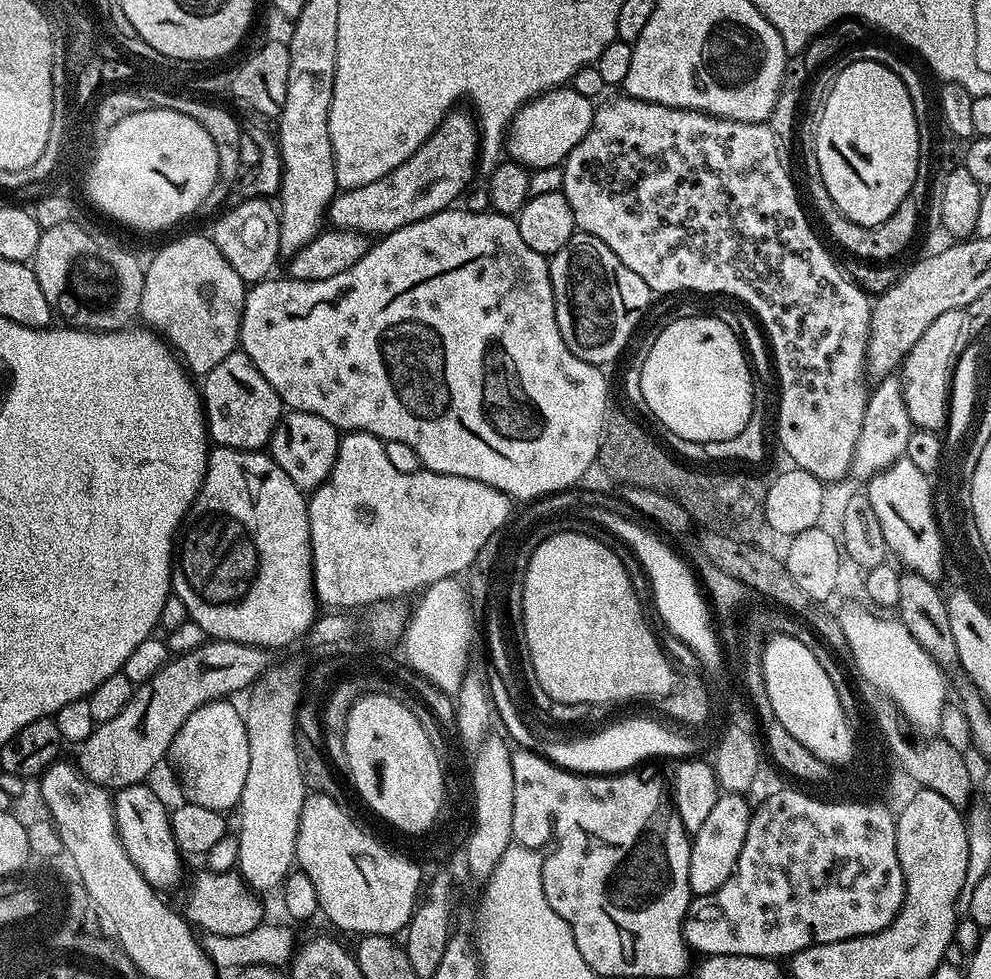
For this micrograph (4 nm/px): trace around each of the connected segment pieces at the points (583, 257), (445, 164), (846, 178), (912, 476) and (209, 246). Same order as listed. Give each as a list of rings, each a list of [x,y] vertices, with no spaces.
[[[577,230],[550,260],[554,306],[562,342],[586,362],[608,363],[623,350],[640,324],[654,293],[630,266],[622,266],[618,254],[598,238]]]
[[[460,111],[449,112],[448,117],[437,126],[436,132],[430,134],[428,141],[405,164],[381,180],[337,194],[328,207],[327,223],[333,229],[362,232],[369,238],[379,238],[453,207],[473,183],[472,171],[477,171],[480,151],[478,125],[467,111]]]
[[[854,61],[852,65],[839,69],[833,75],[831,87],[828,90],[833,95],[833,101],[826,102],[824,124],[818,126],[818,146],[815,148],[817,164],[822,172],[822,180],[826,184],[826,190],[830,194],[834,206],[842,215],[850,218],[850,222],[858,222],[862,226],[873,228],[882,222],[886,222],[886,218],[890,218],[890,214],[894,214],[894,210],[898,210],[898,206],[902,206],[902,198],[906,198],[914,192],[915,178],[919,174],[919,160],[922,157],[922,151],[920,151],[922,138],[917,133],[915,114],[910,110],[906,88],[895,79],[892,70],[876,61]]]
[[[901,458],[892,463],[884,472],[879,472],[866,484],[866,495],[870,498],[870,506],[874,506],[874,514],[878,518],[878,526],[882,526],[882,538],[886,538],[886,546],[893,557],[904,563],[909,572],[922,574],[922,578],[933,582],[939,581],[939,576],[945,575],[946,565],[943,538],[936,524],[936,512],[933,508],[934,484],[929,476],[922,474],[914,462]]]
[[[211,235],[204,236],[180,236],[177,240],[169,242],[165,248],[160,248],[152,256],[152,261],[147,261],[144,269],[144,281],[142,282],[142,302],[140,303],[139,319],[157,336],[168,341],[169,348],[176,353],[181,364],[193,377],[203,378],[206,374],[210,374],[210,370],[214,370],[214,366],[218,366],[218,362],[222,362],[222,358],[226,358],[226,354],[237,351],[240,343],[240,319],[242,318],[242,310],[244,309],[244,293],[246,285],[242,278],[238,278],[237,271],[234,266],[230,266],[230,262],[226,262],[226,258],[222,258],[222,250],[218,250],[218,246],[212,240]]]

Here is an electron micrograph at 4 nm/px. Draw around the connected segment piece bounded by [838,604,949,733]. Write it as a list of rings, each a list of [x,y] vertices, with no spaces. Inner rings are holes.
[[[860,604],[839,609],[842,634],[846,634],[850,657],[856,663],[861,678],[866,683],[873,684],[878,691],[885,692],[883,695],[899,709],[909,729],[912,727],[920,732],[935,733],[949,703],[945,669],[939,660],[935,660],[927,650],[918,646],[914,634],[910,634],[910,630],[906,630],[899,619],[887,620],[884,617],[887,615],[872,612],[867,612]]]

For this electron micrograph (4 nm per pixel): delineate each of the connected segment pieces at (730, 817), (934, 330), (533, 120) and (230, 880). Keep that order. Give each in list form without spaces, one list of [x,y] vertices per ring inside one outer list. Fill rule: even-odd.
[[[740,794],[721,795],[714,810],[710,811],[702,828],[691,837],[692,853],[690,854],[690,890],[693,897],[709,896],[730,878],[736,868],[738,854],[742,854],[742,842],[746,842],[746,830],[752,817],[750,804]]]
[[[965,309],[946,310],[926,326],[926,334],[914,342],[902,365],[904,401],[916,428],[940,430],[948,422],[948,400],[951,390],[952,372],[960,352],[968,344]]]
[[[572,86],[551,88],[535,96],[517,110],[506,133],[506,152],[516,163],[529,170],[563,165],[564,160],[586,138],[592,125],[594,104],[591,99],[575,92]]]
[[[201,870],[188,888],[188,901],[182,915],[193,929],[209,936],[237,936],[254,930],[265,923],[264,904],[255,888],[244,881],[239,871],[209,872]],[[201,928],[201,929],[200,929]]]

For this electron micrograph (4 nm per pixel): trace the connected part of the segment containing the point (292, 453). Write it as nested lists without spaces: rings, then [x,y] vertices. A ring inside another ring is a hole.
[[[288,410],[281,415],[278,426],[270,441],[270,455],[286,474],[290,474],[290,482],[301,490],[314,490],[322,482],[328,480],[334,462],[338,458],[341,429],[336,428],[326,418],[309,412]]]

